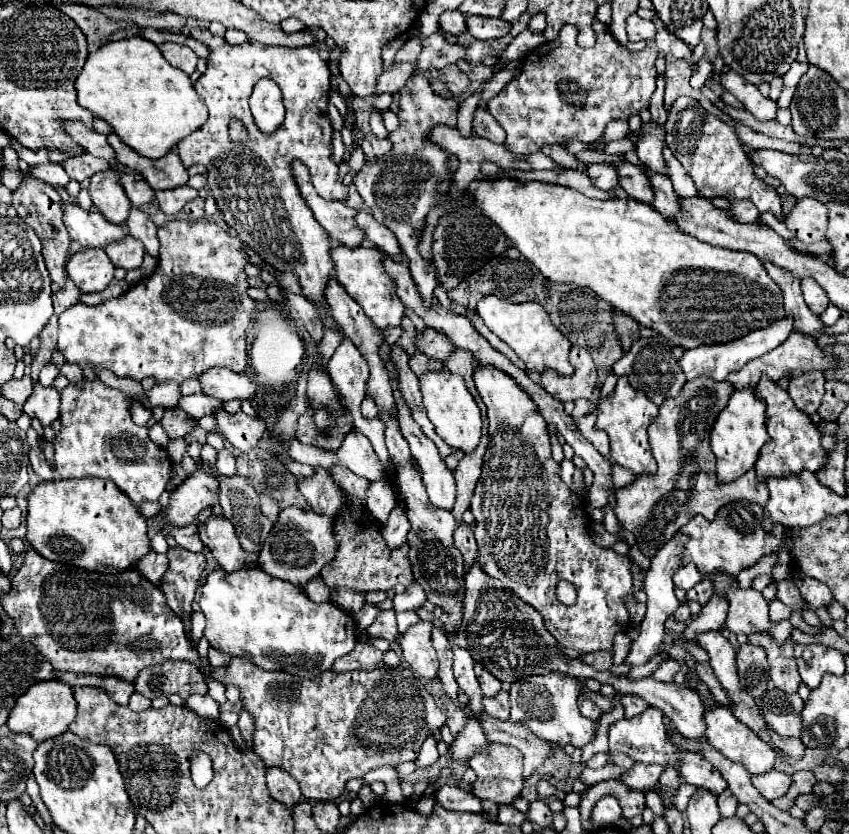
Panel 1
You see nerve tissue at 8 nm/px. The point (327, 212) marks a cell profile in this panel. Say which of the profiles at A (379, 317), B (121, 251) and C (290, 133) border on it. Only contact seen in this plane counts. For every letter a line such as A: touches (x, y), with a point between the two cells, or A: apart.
A: touches (351, 247)
B: apart
C: touches (315, 189)

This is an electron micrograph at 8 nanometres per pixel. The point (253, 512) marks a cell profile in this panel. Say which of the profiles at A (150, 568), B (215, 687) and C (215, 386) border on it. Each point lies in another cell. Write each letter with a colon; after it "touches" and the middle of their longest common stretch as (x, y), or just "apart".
A: apart
B: apart
C: apart

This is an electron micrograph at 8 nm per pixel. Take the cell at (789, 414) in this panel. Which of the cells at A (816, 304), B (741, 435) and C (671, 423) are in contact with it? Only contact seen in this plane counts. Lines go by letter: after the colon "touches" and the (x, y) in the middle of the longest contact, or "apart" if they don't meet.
A: apart
B: touches (765, 425)
C: touches (757, 474)

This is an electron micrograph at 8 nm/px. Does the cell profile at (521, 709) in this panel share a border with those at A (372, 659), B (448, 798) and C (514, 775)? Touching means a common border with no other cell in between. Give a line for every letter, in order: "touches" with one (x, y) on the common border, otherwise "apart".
A: apart
B: apart
C: apart

